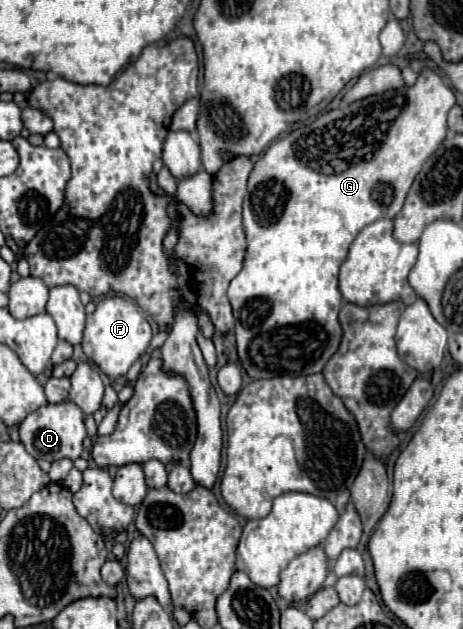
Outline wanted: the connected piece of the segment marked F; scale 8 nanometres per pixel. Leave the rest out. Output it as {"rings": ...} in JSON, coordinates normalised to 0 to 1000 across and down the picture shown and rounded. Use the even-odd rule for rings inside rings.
{"rings":[[[225,472],[207,482],[207,494],[186,504],[186,523],[177,539],[181,564],[212,580],[212,587],[238,603],[272,596],[281,580],[302,568],[328,539],[328,520],[302,488],[268,472]]]}

